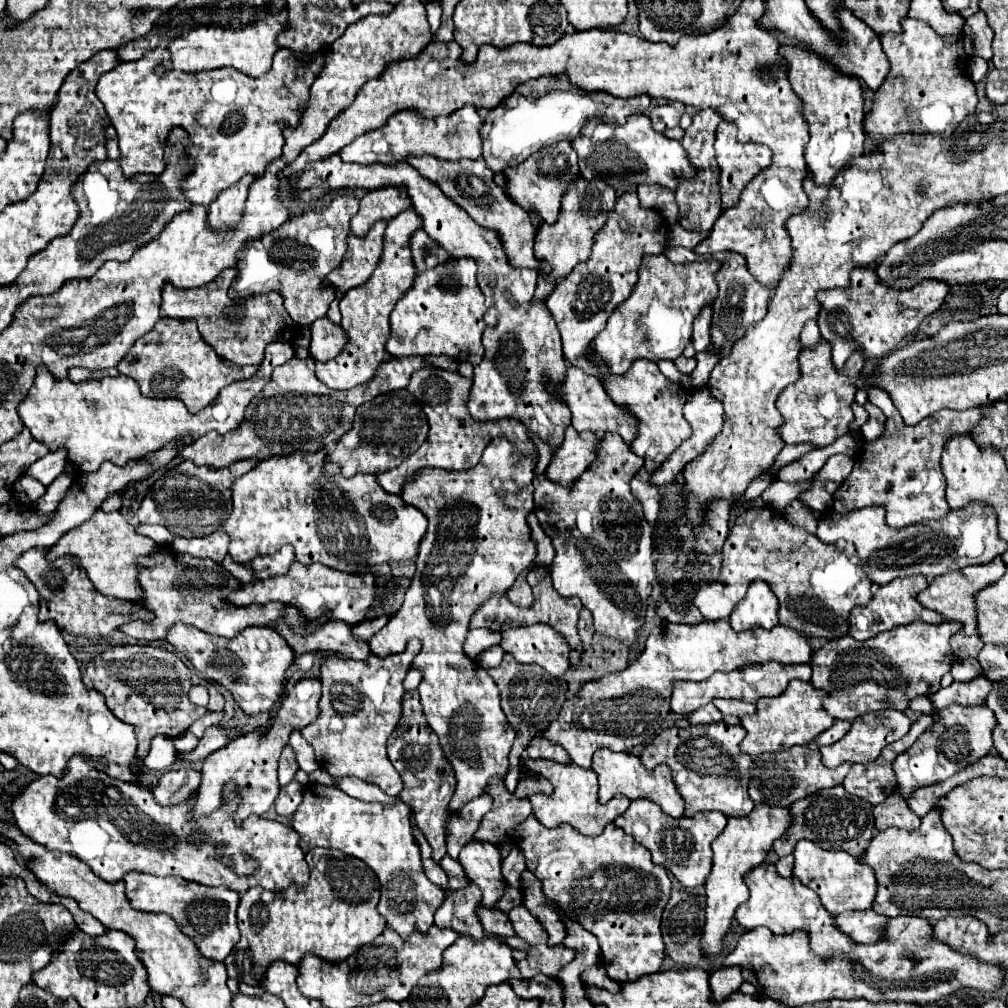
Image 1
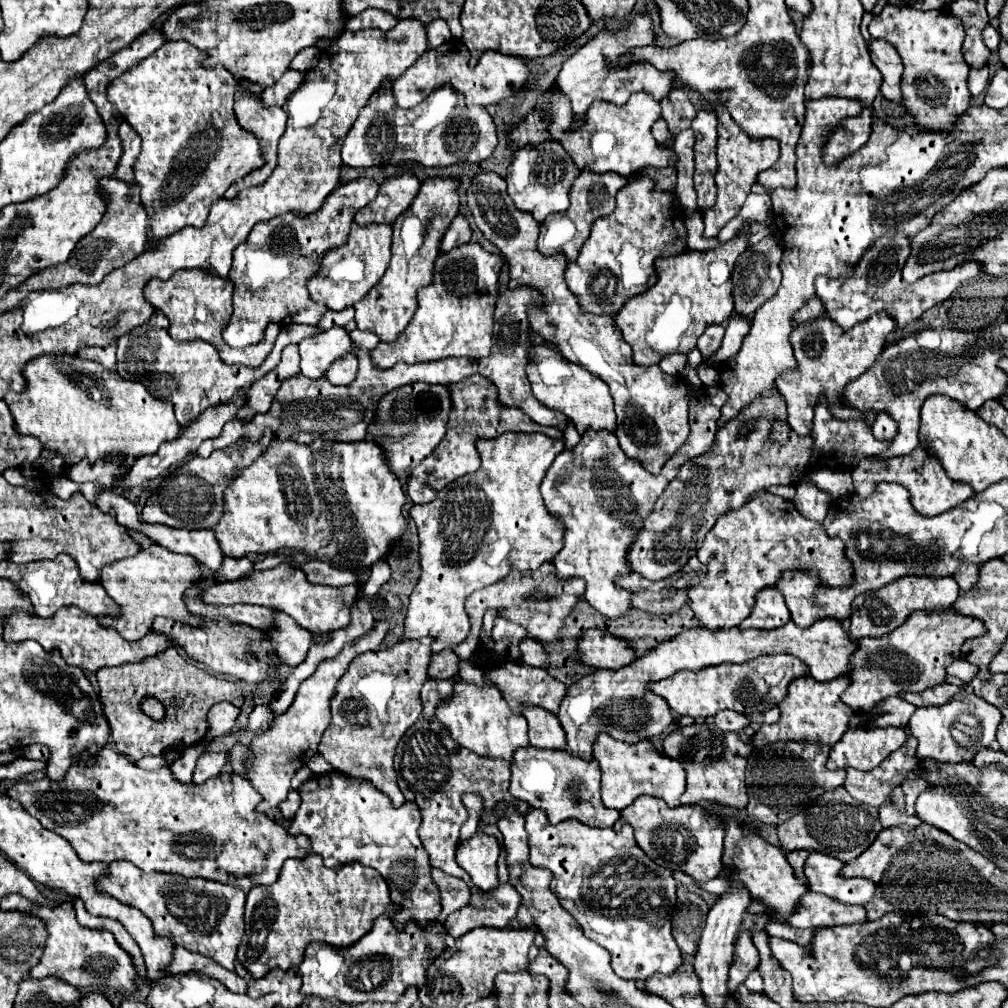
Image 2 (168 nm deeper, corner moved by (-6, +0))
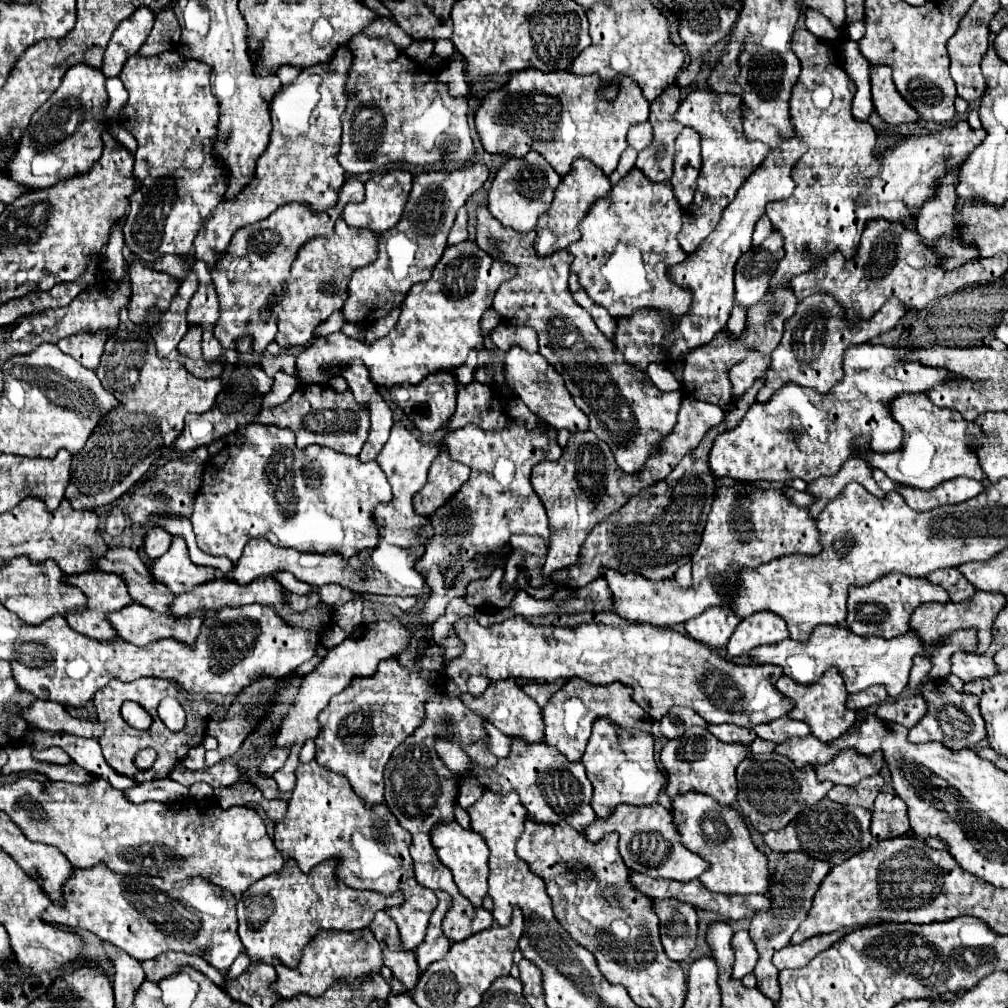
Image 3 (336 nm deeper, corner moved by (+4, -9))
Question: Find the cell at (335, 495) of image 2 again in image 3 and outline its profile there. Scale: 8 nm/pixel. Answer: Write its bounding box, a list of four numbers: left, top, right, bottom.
[190,422,392,562]

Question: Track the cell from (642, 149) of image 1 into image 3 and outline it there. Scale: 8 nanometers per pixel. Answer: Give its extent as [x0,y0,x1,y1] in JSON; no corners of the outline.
[474,68,650,176]

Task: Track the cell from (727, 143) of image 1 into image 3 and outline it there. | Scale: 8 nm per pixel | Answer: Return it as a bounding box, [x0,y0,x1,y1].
[674,90,770,254]

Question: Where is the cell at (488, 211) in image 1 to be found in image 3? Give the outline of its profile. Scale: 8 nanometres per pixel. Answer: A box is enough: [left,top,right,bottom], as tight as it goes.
[476,206,682,474]

